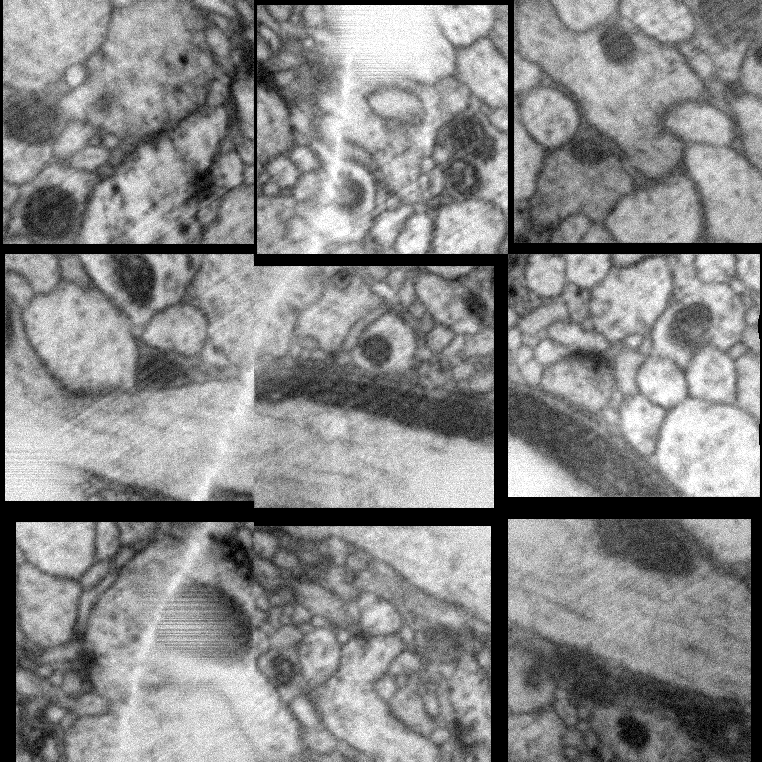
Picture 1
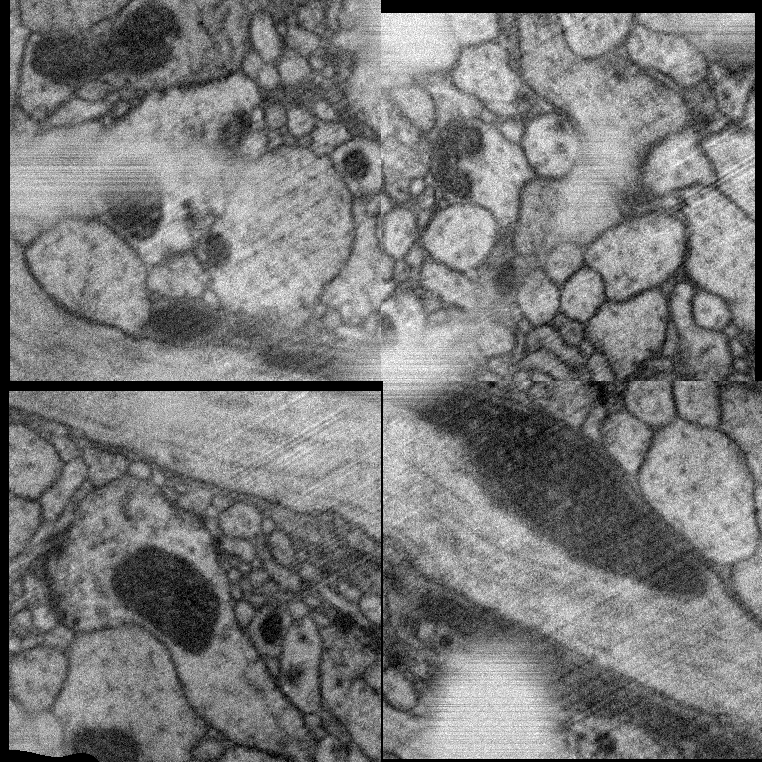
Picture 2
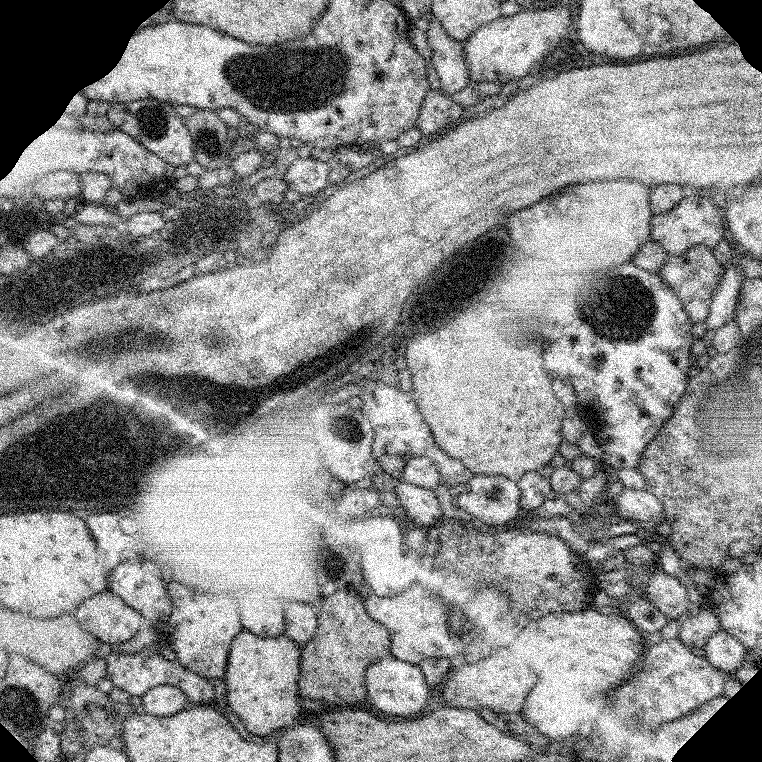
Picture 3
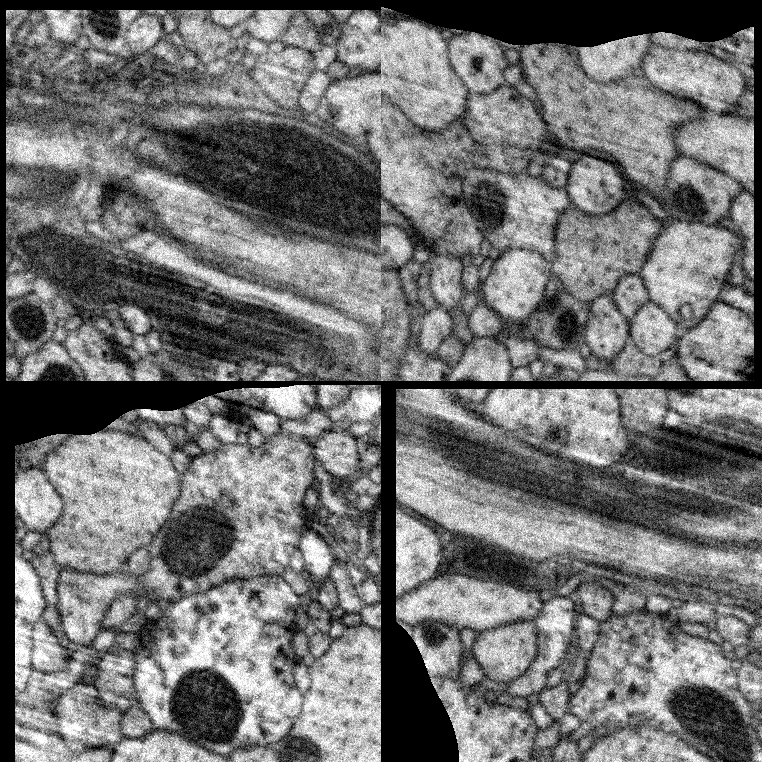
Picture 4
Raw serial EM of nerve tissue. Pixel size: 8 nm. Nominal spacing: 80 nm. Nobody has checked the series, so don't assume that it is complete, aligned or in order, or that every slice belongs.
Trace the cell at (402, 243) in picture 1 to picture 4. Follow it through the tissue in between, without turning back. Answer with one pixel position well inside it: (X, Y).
(447, 284)

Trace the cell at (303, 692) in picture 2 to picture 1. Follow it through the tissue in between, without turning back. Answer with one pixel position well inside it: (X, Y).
(319, 654)

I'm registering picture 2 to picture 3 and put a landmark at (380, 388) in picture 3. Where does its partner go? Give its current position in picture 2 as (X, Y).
(351, 318)

